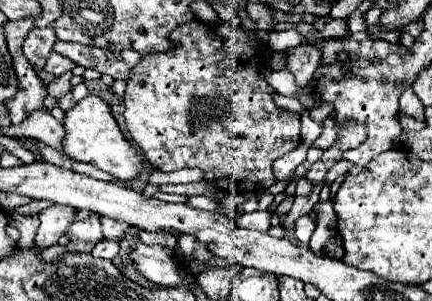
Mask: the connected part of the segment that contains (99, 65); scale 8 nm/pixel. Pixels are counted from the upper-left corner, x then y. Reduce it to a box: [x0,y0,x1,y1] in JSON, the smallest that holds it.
[54,41,140,79]

